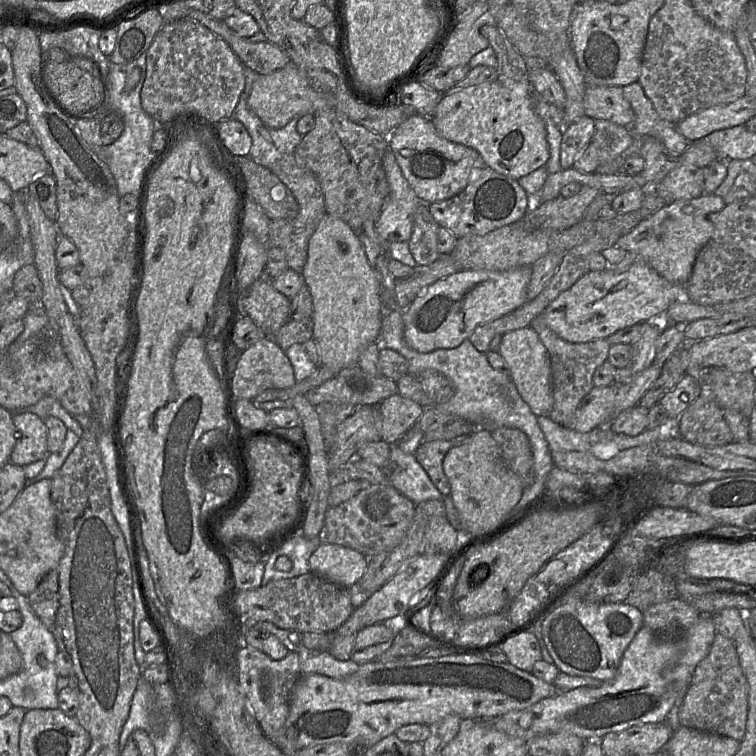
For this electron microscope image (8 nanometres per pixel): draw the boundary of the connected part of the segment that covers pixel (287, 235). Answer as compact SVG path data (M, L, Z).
M294 153L283 155L269 170L290 189L299 205L298 214L291 221L286 221L279 239L273 239L273 246L275 244L284 251L289 269L301 273L307 260L309 240L326 215L322 188L316 175L305 165L297 163Z

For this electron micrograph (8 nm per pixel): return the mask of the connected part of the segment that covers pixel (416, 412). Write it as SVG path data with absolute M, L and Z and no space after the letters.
M394 394L378 405L382 415L382 440L398 444L419 421L424 408L413 400Z

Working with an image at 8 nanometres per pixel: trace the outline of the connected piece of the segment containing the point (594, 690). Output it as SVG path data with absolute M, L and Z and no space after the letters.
M700 615L685 629L672 626L665 632L654 632L643 626L625 650L616 675L601 686L559 691L525 709L483 720L527 743L537 736L560 732L599 741L608 733L663 722L678 696L686 693L695 668L708 654L715 635L711 615Z

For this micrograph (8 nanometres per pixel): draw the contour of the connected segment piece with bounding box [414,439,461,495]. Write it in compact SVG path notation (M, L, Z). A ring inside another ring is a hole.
M461 439L423 441L414 453L433 484L443 495L451 494L451 486L443 470L443 460L448 451Z

